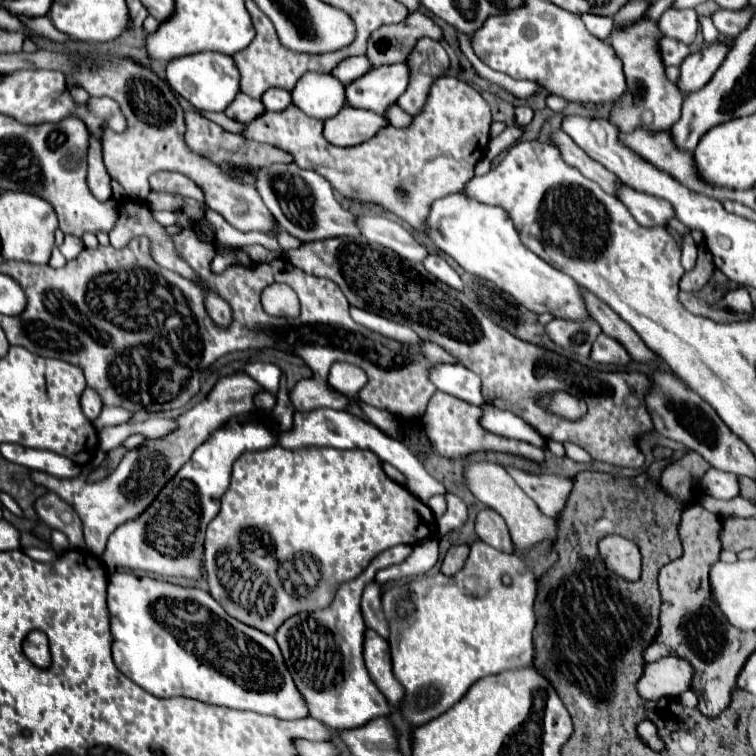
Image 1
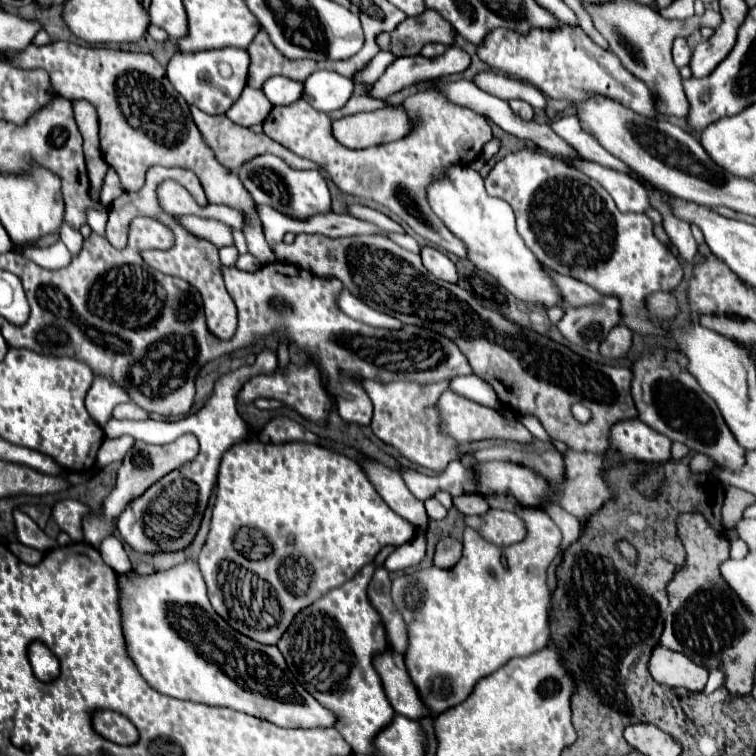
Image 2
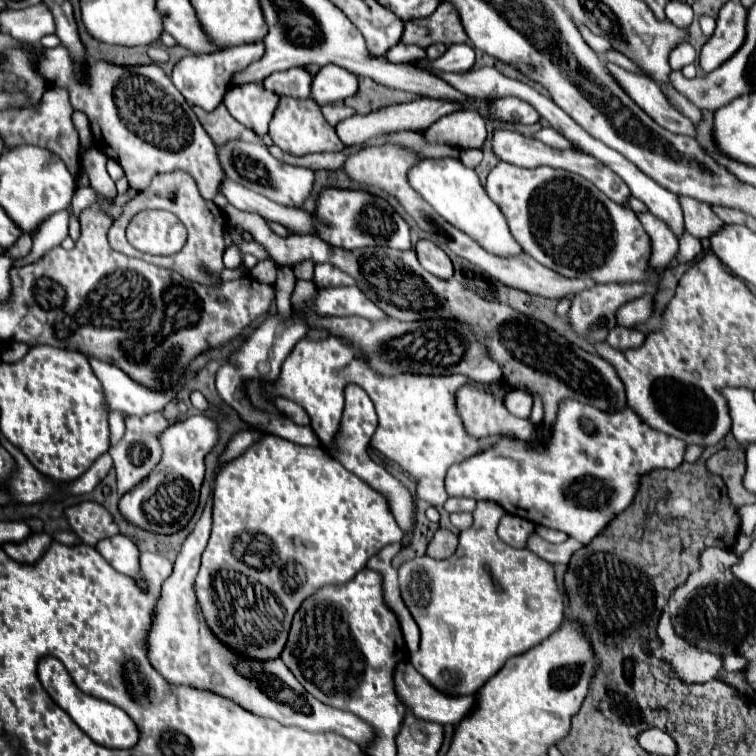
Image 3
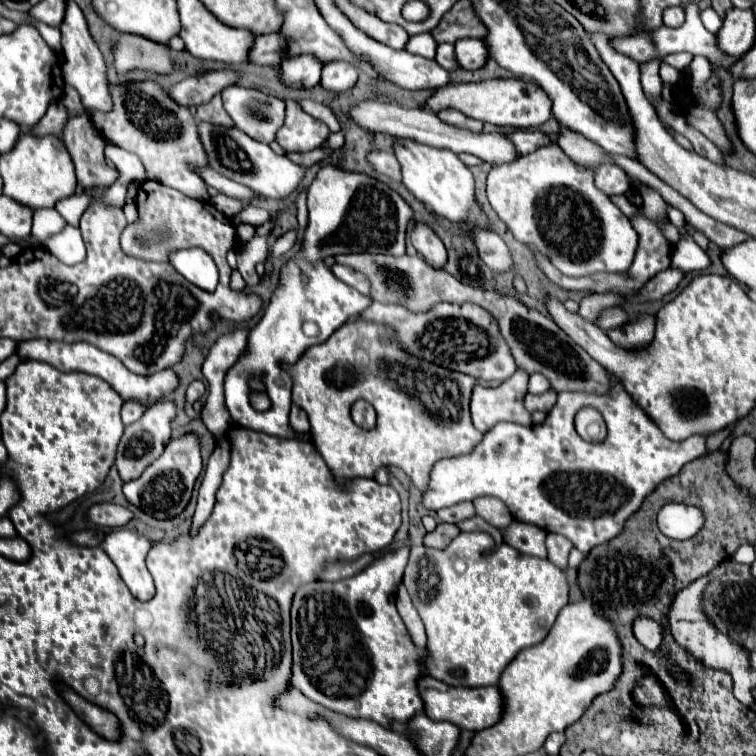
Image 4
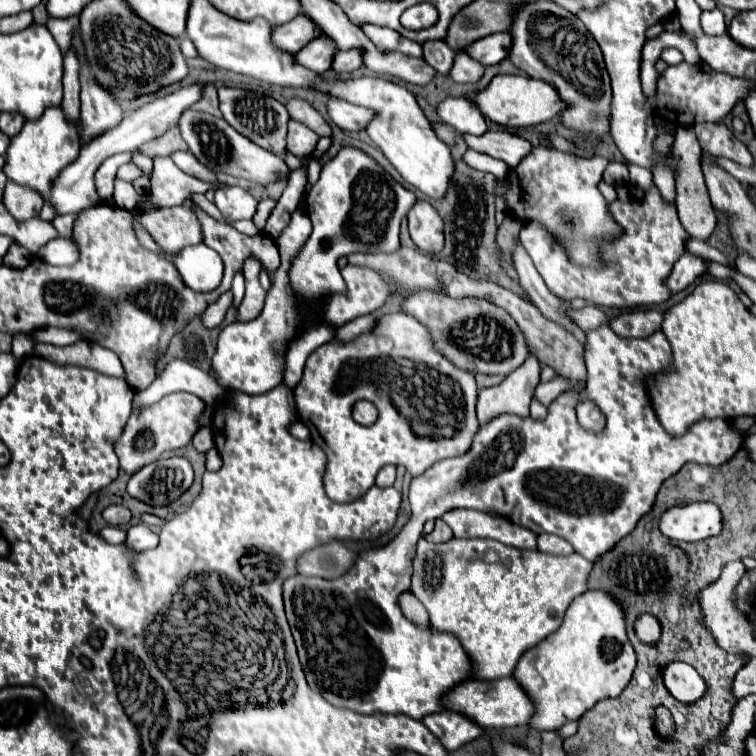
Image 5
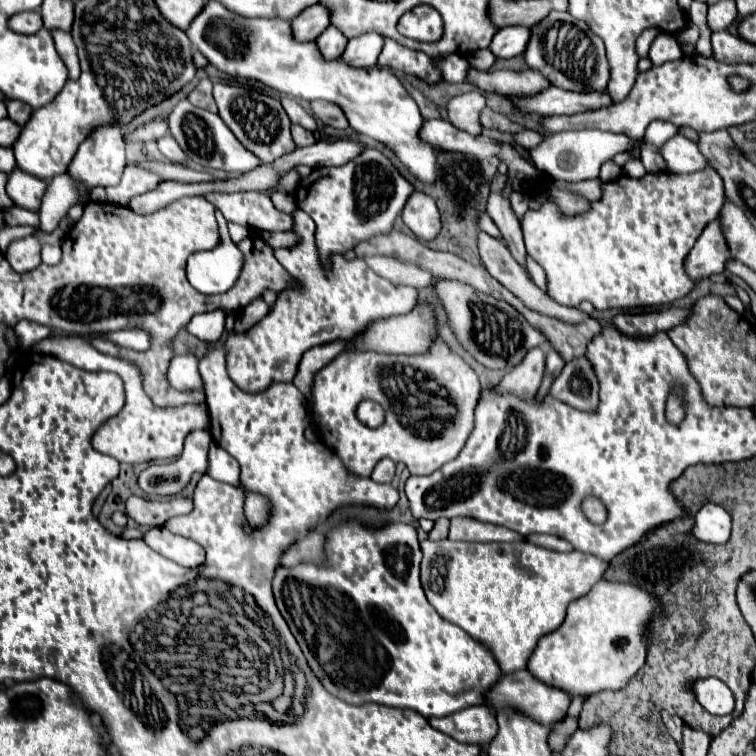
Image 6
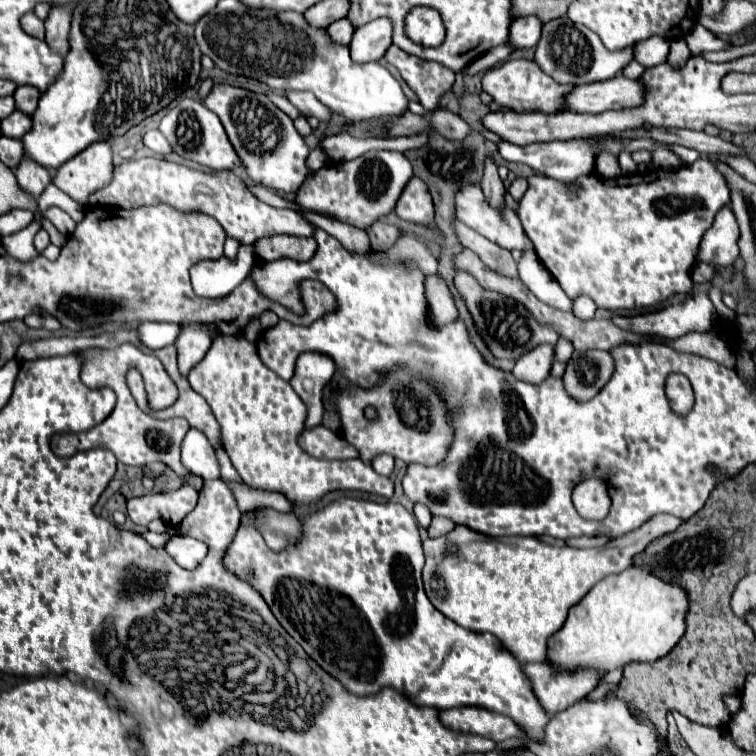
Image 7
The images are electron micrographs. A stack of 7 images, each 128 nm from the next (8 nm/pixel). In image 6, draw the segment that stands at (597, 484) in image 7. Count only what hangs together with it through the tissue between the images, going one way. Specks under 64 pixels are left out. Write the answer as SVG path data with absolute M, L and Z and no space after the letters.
M586 496L586 498L582 500L582 509L592 523L602 524L607 519L606 508L596 496Z

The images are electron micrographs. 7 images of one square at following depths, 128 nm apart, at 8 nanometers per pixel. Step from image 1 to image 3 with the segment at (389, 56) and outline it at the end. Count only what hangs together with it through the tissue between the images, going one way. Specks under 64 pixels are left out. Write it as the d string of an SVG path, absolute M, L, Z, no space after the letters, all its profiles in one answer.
M442 2L436 12L424 20L412 20L404 28L402 36L404 44L418 44L422 48L430 44L458 44L458 42L468 42L466 30L460 22L458 10L450 2Z

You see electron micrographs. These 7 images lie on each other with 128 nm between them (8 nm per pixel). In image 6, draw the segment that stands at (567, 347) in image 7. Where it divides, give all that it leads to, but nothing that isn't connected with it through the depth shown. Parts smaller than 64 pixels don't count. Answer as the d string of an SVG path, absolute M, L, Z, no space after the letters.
M550 348L548 356L546 356L546 372L548 374L558 374L564 368L564 364L566 364L564 358L554 348Z

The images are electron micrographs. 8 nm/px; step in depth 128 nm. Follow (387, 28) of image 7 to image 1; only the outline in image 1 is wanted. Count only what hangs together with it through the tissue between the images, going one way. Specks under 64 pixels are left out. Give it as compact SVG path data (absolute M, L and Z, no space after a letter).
M308 72L292 90L294 104L312 118L328 120L346 104L346 86L332 74Z

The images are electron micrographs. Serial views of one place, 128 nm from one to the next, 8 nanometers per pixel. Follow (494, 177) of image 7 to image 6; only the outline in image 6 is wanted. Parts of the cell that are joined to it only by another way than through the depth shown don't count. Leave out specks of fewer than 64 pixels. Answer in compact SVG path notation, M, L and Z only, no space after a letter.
M490 192L486 210L488 210L488 216L494 220L494 224L500 228L500 232L508 244L508 250L512 252L516 262L524 266L526 248L524 248L524 240L522 240L522 230L520 230L520 222L516 218L508 198L504 198L502 192Z

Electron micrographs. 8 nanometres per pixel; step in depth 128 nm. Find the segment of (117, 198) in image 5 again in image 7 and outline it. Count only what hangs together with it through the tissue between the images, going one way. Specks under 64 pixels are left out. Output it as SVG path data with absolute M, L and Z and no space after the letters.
M96 142L80 152L80 156L68 160L68 164L62 164L54 172L52 184L72 196L78 204L86 206L88 196L108 184L112 178L112 168L114 164L110 144Z

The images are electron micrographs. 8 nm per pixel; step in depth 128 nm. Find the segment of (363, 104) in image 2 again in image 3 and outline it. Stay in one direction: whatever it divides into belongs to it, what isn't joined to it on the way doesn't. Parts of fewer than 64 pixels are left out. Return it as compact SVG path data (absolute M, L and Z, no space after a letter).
M320 106L320 110L322 110L322 114L324 114L324 118L332 124L332 126L336 126L338 122L342 122L342 120L346 120L348 116L352 116L354 114L354 110L352 108L346 108L346 106Z

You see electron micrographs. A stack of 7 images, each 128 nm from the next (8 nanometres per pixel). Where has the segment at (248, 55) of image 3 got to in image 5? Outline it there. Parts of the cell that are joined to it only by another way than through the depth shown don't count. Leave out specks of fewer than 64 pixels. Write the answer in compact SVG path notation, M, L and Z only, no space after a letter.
M300 14L294 20L290 20L288 24L282 24L276 28L276 32L272 34L272 42L278 48L284 48L286 52L300 52L308 42L312 42L314 38L318 38L322 32L322 28L308 16L308 14Z

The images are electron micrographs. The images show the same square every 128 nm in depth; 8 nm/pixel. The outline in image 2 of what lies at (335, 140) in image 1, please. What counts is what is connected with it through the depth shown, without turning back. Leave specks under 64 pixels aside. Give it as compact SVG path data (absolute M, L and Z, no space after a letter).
M386 106L374 112L360 112L332 122L336 140L348 148L368 148L386 144L408 136L414 120L406 114L404 106Z

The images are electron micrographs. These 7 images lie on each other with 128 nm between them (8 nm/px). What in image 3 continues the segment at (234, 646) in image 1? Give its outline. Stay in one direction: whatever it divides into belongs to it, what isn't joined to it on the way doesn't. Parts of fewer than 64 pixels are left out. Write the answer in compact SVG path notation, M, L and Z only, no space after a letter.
M212 494L204 506L200 520L196 522L194 530L184 540L182 550L178 552L172 576L164 582L162 598L160 598L160 604L156 606L156 616L148 632L148 644L150 644L148 656L152 660L152 666L170 684L184 684L190 688L208 688L220 696L228 696L230 700L236 700L242 708L248 708L250 712L256 712L258 716L274 718L286 726L298 726L308 732L334 732L356 742L362 748L372 746L376 738L376 730L368 722L360 720L358 716L350 712L336 710L312 698L298 684L292 672L284 668L284 662L280 658L268 660L268 662L248 660L232 652L230 648L226 648L222 642L214 640L194 596L194 578L200 568L200 556L210 536L210 524L212 524Z

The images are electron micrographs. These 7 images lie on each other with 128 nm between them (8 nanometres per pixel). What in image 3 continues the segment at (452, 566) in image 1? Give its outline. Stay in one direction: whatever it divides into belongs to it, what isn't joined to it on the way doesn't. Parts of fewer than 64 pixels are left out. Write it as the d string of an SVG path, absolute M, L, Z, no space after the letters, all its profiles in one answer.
M438 528L436 534L432 536L430 544L428 544L428 556L432 558L448 558L452 556L452 552L456 550L456 544L458 544L458 536L446 528Z

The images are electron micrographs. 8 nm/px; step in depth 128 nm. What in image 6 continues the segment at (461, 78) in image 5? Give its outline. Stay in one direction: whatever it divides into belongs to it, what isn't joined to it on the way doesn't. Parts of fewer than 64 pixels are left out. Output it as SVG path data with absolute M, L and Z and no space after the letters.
M532 68L528 70L496 70L496 72L482 72L472 70L468 72L468 78L472 84L476 84L484 92L496 92L506 98L526 98L536 96L538 92L544 92L550 88L550 82L544 80L544 76Z

